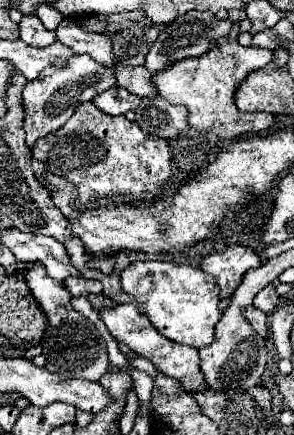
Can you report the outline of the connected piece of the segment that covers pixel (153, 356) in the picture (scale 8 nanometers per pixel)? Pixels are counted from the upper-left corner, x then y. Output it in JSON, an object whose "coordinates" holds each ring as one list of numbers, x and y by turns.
{"coordinates":[[133,301,133,303,127,303,127,305,117,305,115,309,101,309,99,311,99,317,105,321,109,333,125,343,129,349,137,351,141,357,149,359,163,375,167,377,173,377,177,379,183,389,195,393,195,391,205,391,207,385,205,385,205,377,201,377,201,369,199,369,199,353,197,349,191,349,191,347,183,347,183,345,177,345,173,341,169,341,167,337,161,337,161,333,157,333,157,329,153,329,153,323,145,317,145,313,139,311,139,305]]}

